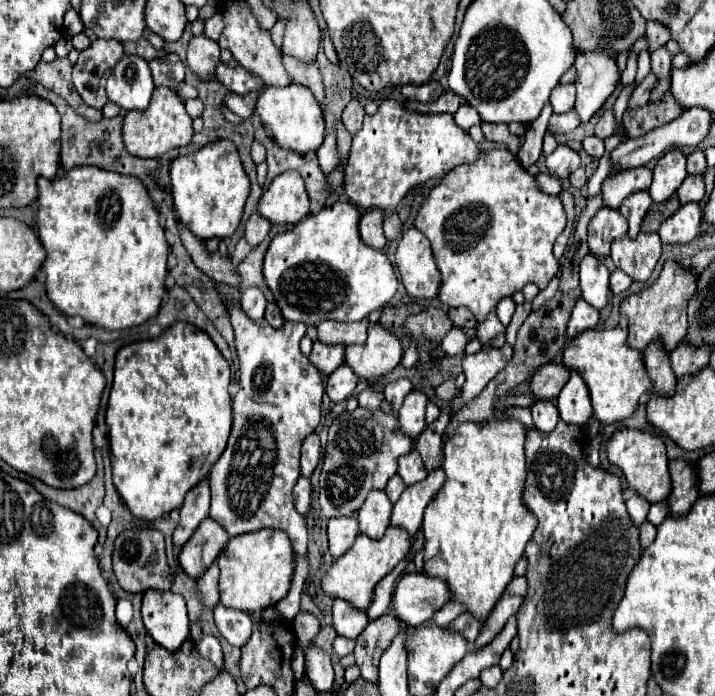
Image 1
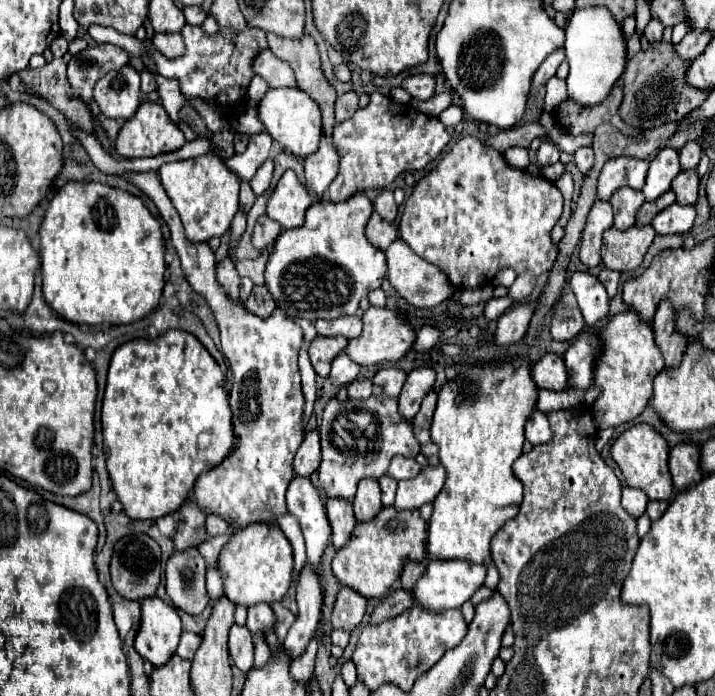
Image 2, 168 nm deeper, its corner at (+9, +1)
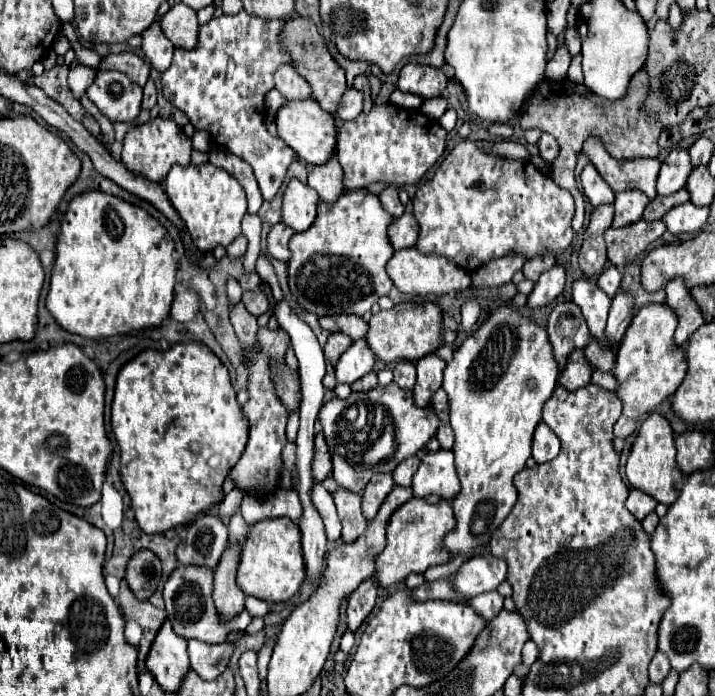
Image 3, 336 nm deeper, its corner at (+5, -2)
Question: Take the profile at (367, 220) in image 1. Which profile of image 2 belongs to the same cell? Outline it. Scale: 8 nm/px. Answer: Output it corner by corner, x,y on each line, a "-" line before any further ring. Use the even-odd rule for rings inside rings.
378,212
372,214
368,226
366,226
366,234
368,234
368,240
378,246
380,250
386,250
394,240
400,238
400,232
396,228
396,224
384,220

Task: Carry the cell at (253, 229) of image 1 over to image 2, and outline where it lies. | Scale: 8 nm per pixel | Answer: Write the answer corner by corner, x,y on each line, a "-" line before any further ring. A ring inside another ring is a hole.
260,216
252,234
252,244
256,250
266,250
270,246
274,246
276,238
280,236
282,226
274,220
270,220
268,216

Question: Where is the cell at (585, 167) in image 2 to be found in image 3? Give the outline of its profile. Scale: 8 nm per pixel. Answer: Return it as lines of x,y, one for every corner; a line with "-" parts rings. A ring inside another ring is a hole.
588,163
582,169
580,181
582,181
584,193
586,193
588,201
592,203
592,207
606,205
606,203
614,203
614,191
604,183
604,179
598,175
598,171
594,169
592,163

